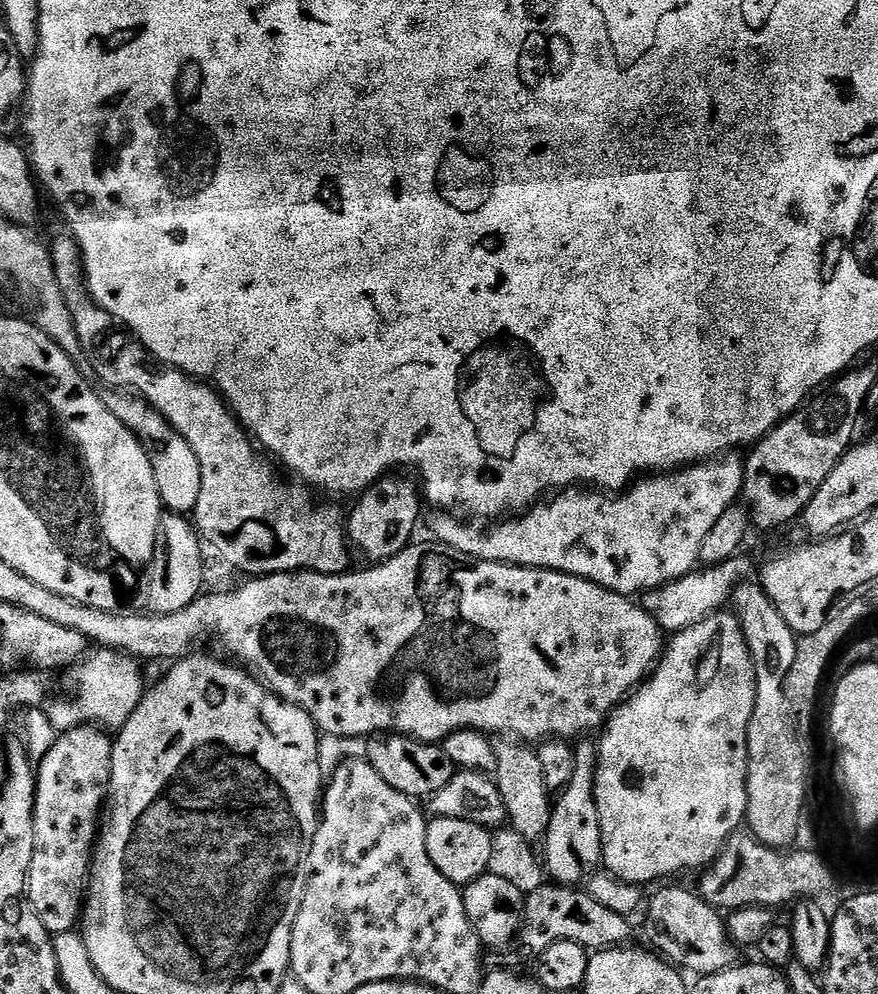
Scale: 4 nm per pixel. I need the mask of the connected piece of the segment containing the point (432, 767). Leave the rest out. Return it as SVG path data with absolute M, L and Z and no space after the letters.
M376 734L368 740L368 763L394 786L394 790L405 792L413 798L431 798L436 795L446 782L458 771L455 764L446 758L443 747L436 742L413 740L410 736L397 736L395 734Z

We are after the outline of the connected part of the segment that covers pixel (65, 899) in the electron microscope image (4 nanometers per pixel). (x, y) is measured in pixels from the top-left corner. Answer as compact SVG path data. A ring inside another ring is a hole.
M81 726L59 733L50 752L38 764L34 810L34 858L30 862L28 875L28 900L34 906L38 918L42 918L42 926L46 926L46 930L53 934L71 932L82 920L92 854L98 844L98 825L102 820L100 807L103 804L105 807L112 783L114 740L111 735L103 736L100 732L103 731L96 726Z

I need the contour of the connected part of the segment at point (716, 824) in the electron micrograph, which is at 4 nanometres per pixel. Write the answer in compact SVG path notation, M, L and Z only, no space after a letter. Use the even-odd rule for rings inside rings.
M731 611L714 612L705 620L683 628L667 641L666 647L647 680L608 717L608 723L599 733L598 751L596 753L596 805L598 822L602 830L602 864L611 875L625 880L628 884L645 886L655 880L664 880L667 876L676 876L679 872L703 870L720 855L724 844L745 823L748 814L748 727L750 714L754 714L756 697L756 671L746 646L746 638L740 629L735 615Z

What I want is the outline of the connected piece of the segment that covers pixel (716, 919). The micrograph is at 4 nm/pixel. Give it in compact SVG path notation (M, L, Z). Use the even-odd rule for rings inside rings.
M664 888L661 892L653 894L652 901L648 904L648 936L652 939L651 947L663 959L685 973L696 972L697 977L709 976L731 968L738 960L735 952L737 949L734 947L732 937L728 934L725 917L712 905L707 904L695 891L687 892L684 888Z

